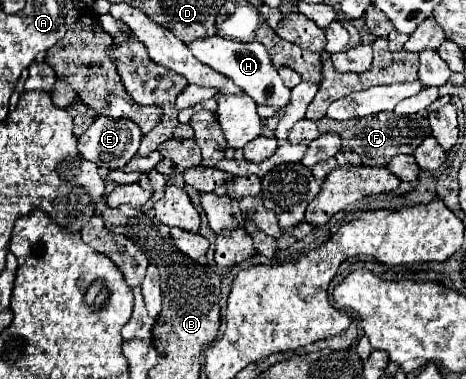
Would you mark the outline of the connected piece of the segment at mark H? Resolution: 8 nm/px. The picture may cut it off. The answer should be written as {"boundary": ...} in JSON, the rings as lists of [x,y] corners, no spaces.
{"boundary":[[[213,35],[213,37],[205,37],[205,39],[195,39],[187,47],[203,65],[209,65],[211,69],[227,75],[257,105],[271,105],[275,109],[283,109],[287,105],[289,89],[281,81],[277,69],[273,67],[271,59],[267,55],[267,49],[261,43],[237,43],[237,41],[229,41],[229,39]]]}

